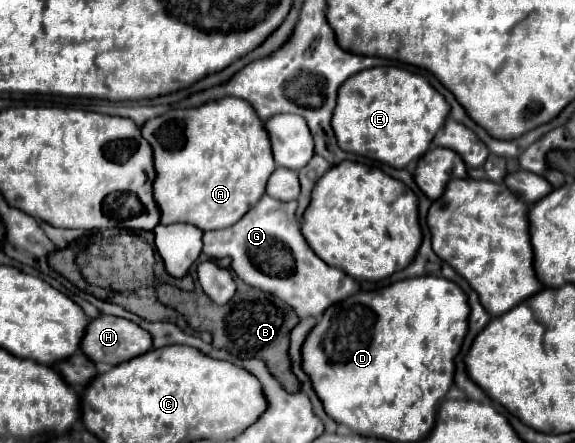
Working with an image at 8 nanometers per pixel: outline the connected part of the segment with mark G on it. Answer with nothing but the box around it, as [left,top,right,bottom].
[203,195,359,317]

